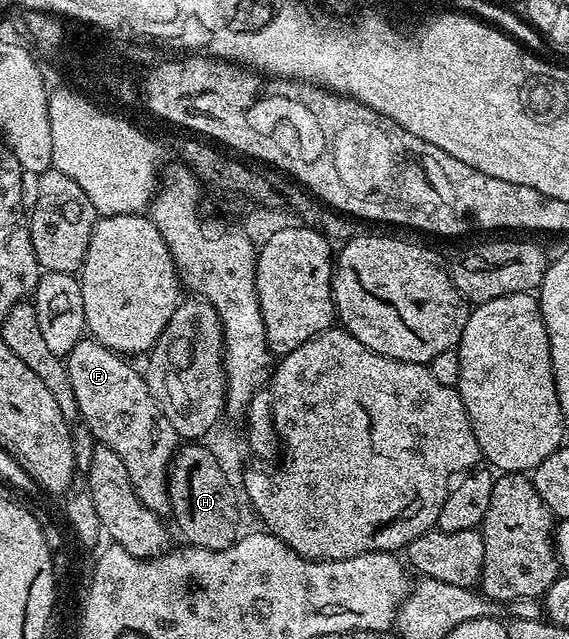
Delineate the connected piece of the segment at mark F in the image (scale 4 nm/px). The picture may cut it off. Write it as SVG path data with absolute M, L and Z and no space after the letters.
M93 337L80 338L66 356L70 388L74 388L79 417L82 422L84 418L89 432L96 437L95 441L118 452L122 464L126 464L126 472L138 500L148 502L151 499L152 511L164 516L170 510L165 501L168 496L168 468L178 449L178 436L170 420L162 416L154 396L150 396L143 373L128 362L131 361Z

